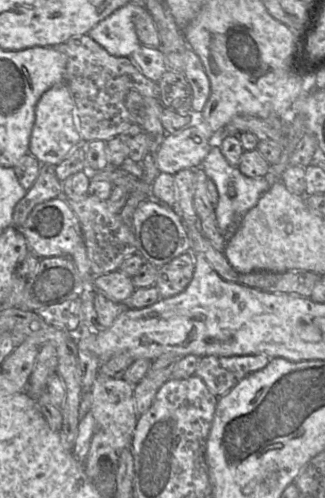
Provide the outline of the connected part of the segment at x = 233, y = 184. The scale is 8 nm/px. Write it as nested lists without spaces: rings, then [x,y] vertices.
[[[214,145],[211,146],[201,168],[207,178],[211,179],[217,187],[218,203],[215,206],[215,219],[218,229],[222,234],[225,234],[233,217],[237,214],[245,214],[253,208],[273,182],[268,178],[268,174],[265,177],[256,178],[243,175],[237,167],[233,167],[227,162],[220,148]]]

